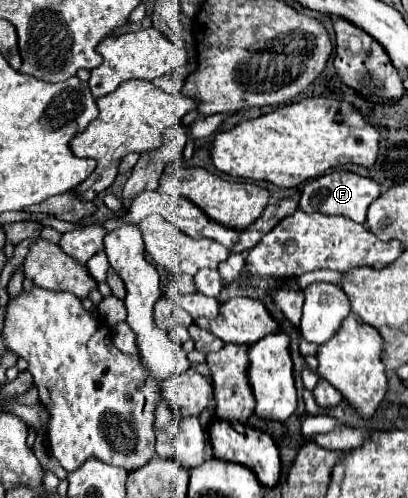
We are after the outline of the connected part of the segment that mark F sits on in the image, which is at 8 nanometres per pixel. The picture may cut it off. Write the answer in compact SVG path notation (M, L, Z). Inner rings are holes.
M333 171L333 173L321 175L321 177L309 181L303 187L301 199L299 199L299 209L305 213L319 211L323 215L343 215L343 217L349 217L351 221L365 223L367 207L379 197L379 193L381 193L381 187L373 179L359 177L359 175L349 173L349 171Z

